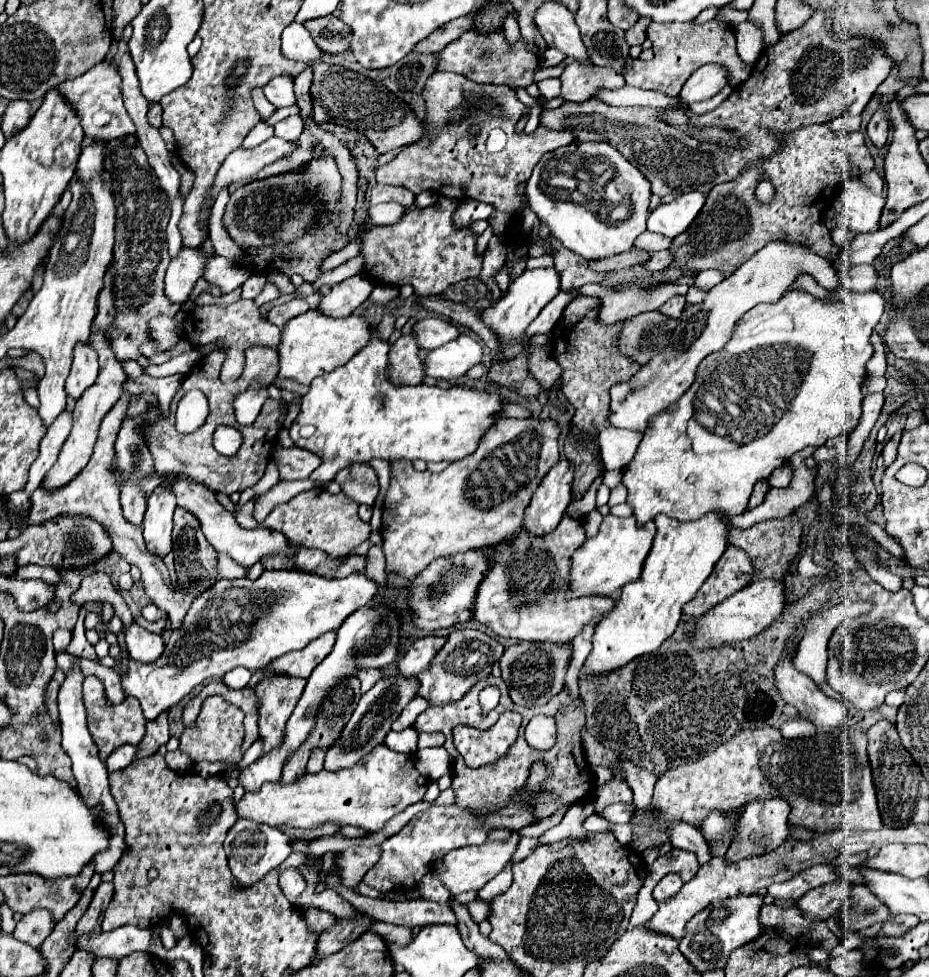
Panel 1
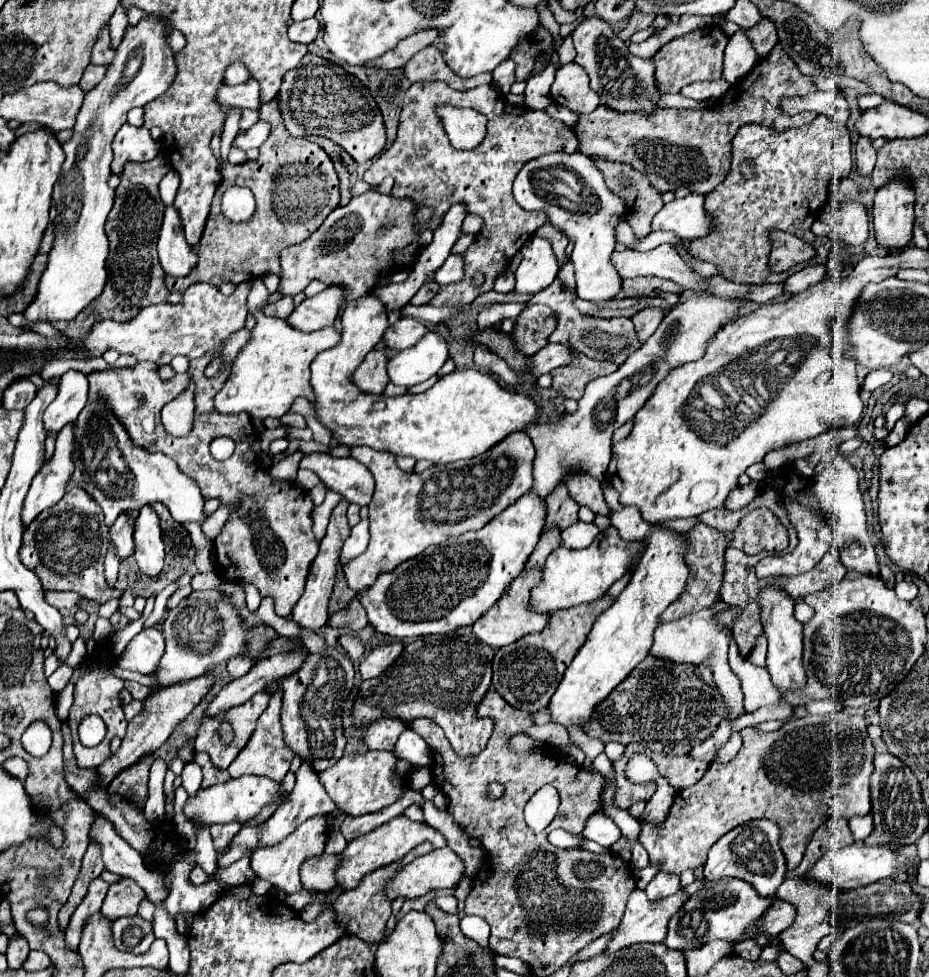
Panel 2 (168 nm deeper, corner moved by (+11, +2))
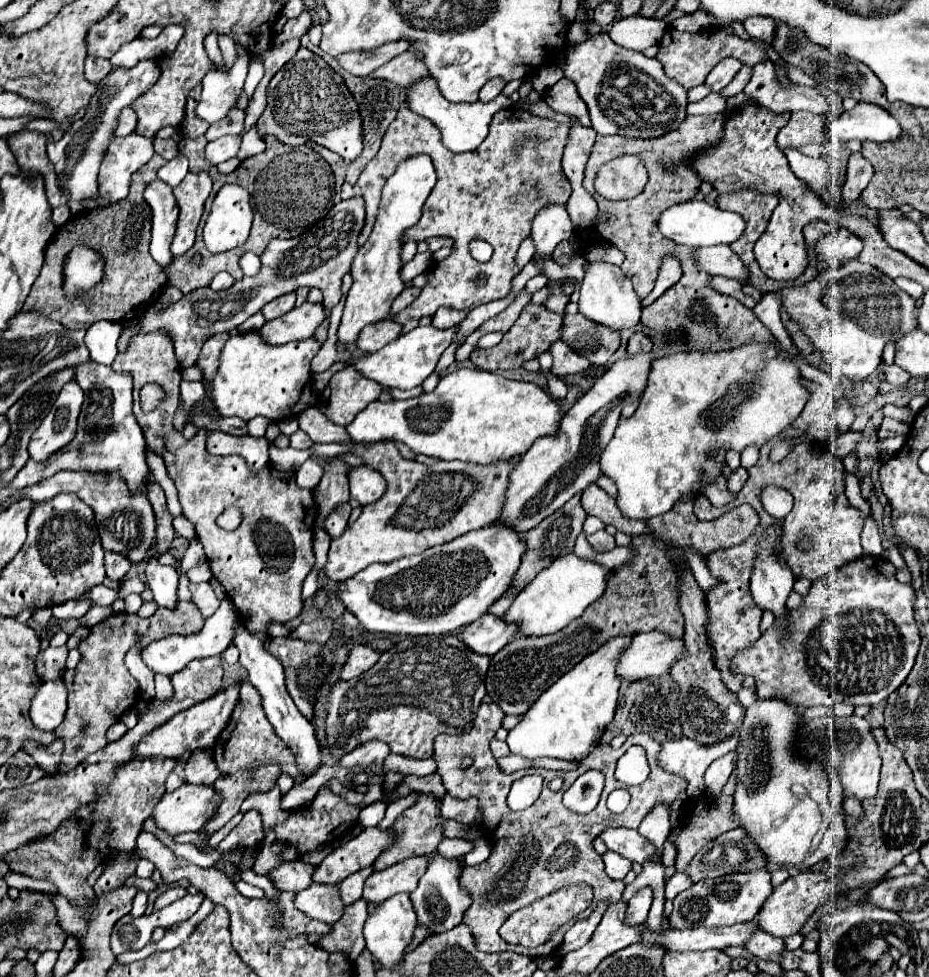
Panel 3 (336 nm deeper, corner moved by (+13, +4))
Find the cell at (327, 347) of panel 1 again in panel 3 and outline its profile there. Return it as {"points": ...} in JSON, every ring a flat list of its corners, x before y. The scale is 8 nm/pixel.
{"points":[[257,331,231,335,221,349,219,369,209,383,211,399,221,417,241,417,249,421,257,415,269,421,283,421,297,417,303,409,315,403,315,391,311,387,309,363,319,351,319,343,311,337,305,341,291,341,287,345,271,347,263,343]]}

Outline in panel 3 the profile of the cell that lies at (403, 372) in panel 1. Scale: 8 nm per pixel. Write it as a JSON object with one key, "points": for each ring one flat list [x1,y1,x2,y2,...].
{"points":[[351,365,335,373,327,385,329,397,319,399,319,411,327,415,333,423,345,427,355,419,359,411,363,411,371,401,375,401,383,387,371,379,365,379]]}

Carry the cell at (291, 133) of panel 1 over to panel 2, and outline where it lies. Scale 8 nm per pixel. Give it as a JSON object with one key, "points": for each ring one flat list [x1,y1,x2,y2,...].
{"points":[[257,121,251,129,247,129,247,131,237,135,235,145,245,149,245,151,251,149,251,147,261,147,267,141,269,133,271,133,271,125,267,121]]}

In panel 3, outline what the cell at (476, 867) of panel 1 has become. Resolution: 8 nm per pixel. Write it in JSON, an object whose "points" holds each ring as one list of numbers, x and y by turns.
{"points":[[411,857,395,863,383,871,375,871,367,877,363,887,363,899,367,903,383,903,385,899,401,893,415,891,419,877,427,869,425,857]]}

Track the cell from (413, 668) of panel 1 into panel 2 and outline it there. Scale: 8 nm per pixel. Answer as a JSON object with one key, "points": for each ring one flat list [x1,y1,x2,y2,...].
{"points":[[395,641,391,645,385,645,385,647,377,647,369,653,367,659,361,661,359,665,359,673,363,679,373,679,373,677,379,677,397,657,399,653,403,653,405,645]]}

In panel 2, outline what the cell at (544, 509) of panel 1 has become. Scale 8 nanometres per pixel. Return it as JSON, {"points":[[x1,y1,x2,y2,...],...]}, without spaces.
{"points":[[529,491,483,529,431,545,415,559,401,563,391,573,383,573,359,597,367,609,369,623,379,633,397,639,439,635,473,625,523,571,543,527,545,501]]}

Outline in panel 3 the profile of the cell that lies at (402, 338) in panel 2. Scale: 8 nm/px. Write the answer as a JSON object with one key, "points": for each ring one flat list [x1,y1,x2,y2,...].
{"points":[[383,319,379,323,371,323,371,327,365,327,359,333,357,347,363,353,373,353,373,351,379,351,381,347,385,347,387,343,395,341,399,335,401,335,401,327,391,319]]}

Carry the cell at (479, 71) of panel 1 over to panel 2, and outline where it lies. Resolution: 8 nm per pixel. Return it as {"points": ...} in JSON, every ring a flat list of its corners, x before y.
{"points":[[433,45,425,47,415,57,411,57,409,63,403,67,403,71,411,83,415,83,415,81,445,81,449,87,459,89,459,91,467,91,467,89,473,89,477,85,491,83,491,79,493,79,491,73,481,73,481,75,469,77,469,79,457,77,457,73,453,73,445,65,441,51]]}

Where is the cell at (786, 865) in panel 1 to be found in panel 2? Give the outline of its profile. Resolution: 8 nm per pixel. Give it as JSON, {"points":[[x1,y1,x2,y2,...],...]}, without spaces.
{"points":[[635,889,627,899,627,909,625,909,625,915,619,923,619,933,609,943,605,953,613,953,617,949,623,949,623,947,629,947,629,945,635,945,635,943,661,943,661,941,665,941,669,917,673,917,673,913,677,913,677,909,681,909,681,905,687,899,689,899,689,895,681,889,679,893,675,893,671,897,665,897,661,901,649,901,645,897,643,889]]}

